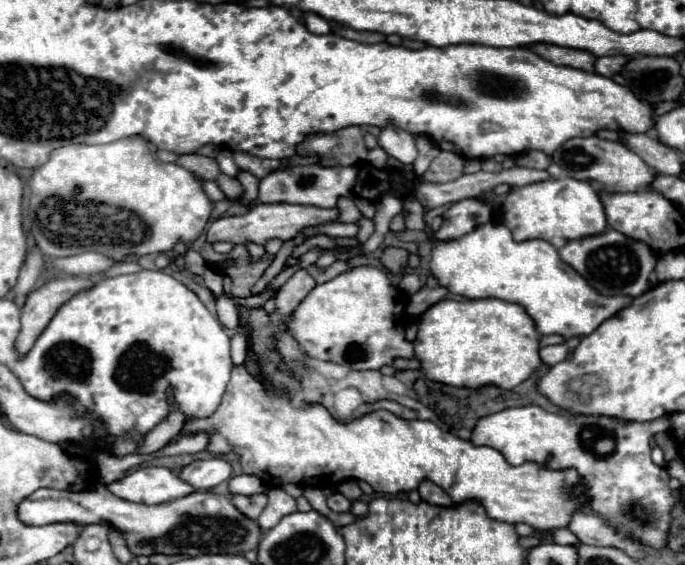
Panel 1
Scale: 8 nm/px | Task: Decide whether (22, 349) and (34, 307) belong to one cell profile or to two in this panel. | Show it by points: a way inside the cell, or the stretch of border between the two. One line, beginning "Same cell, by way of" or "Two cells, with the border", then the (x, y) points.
Same cell, by way of (29, 328)

